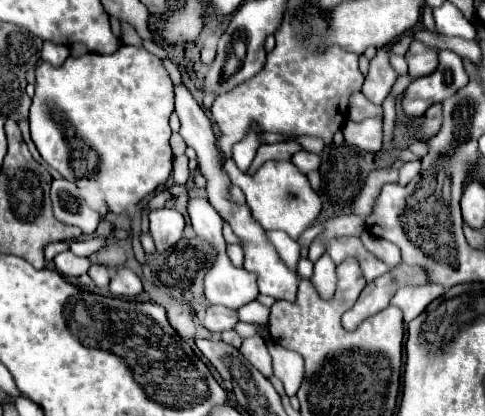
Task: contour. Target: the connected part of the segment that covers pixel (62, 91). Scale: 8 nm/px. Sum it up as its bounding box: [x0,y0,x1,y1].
[29,44,173,214]

